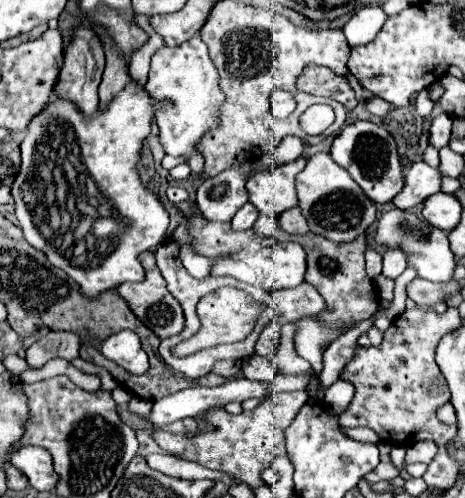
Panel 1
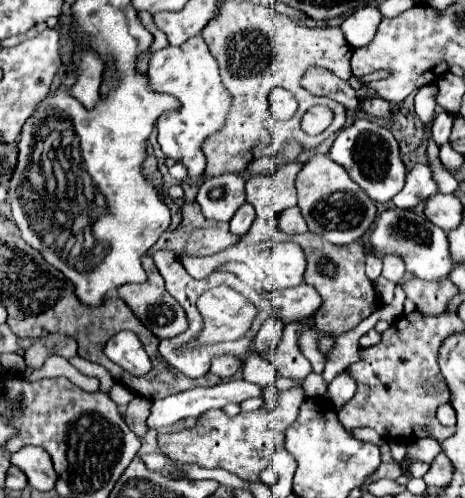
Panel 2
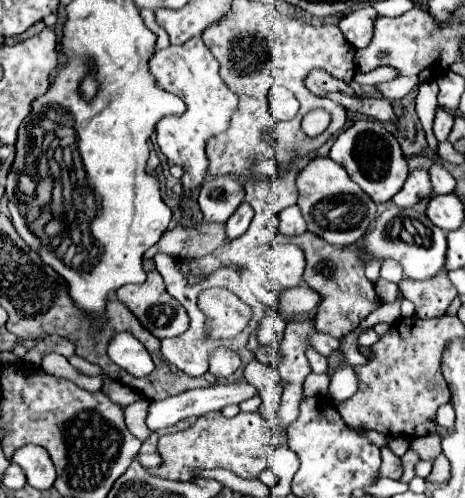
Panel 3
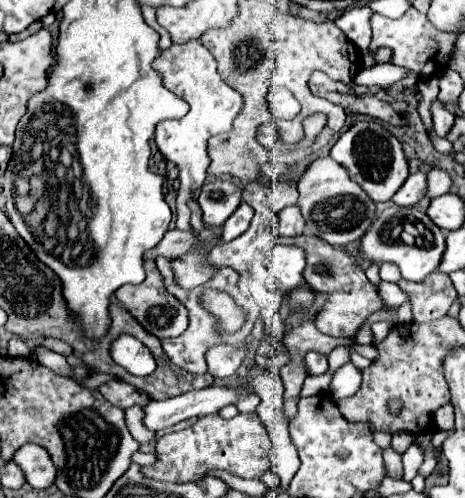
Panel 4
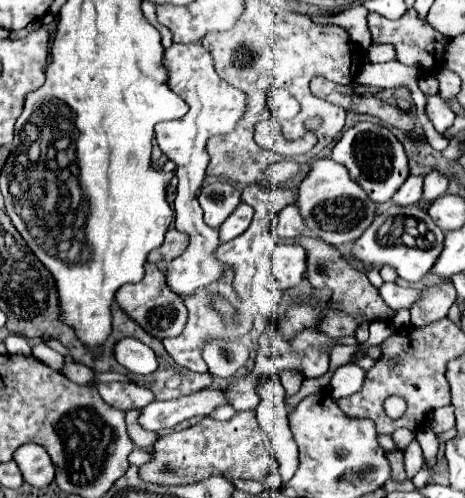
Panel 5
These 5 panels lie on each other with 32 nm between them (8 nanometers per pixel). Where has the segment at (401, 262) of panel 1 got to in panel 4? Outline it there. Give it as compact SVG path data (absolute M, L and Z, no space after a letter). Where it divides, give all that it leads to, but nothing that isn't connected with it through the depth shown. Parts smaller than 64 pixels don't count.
M382 264L380 266L380 278L388 280L388 282L398 282L400 276L400 268L396 268L396 264Z

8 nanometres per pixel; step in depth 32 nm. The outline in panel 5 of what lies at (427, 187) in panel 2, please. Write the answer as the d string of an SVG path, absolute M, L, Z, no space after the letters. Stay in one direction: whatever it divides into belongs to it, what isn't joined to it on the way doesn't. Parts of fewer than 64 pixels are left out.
M410 176L404 186L396 192L396 196L392 198L394 204L398 206L412 206L418 204L422 198L422 188L424 188L424 176Z

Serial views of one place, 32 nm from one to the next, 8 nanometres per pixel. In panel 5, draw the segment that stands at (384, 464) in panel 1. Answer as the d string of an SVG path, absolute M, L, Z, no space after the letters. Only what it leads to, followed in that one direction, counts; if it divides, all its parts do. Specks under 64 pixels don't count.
M389 451L386 452L388 462L392 464L392 478L394 480L404 480L406 474L404 474L404 459L403 452Z

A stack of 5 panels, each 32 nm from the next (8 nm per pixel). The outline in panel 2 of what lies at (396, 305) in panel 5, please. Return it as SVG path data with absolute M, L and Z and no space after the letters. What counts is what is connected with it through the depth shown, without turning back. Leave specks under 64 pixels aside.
M380 276L380 278L376 280L376 292L378 292L380 300L386 302L386 304L392 302L392 298L394 298L394 288L396 288L396 284L390 282L390 280L386 280L384 276Z

